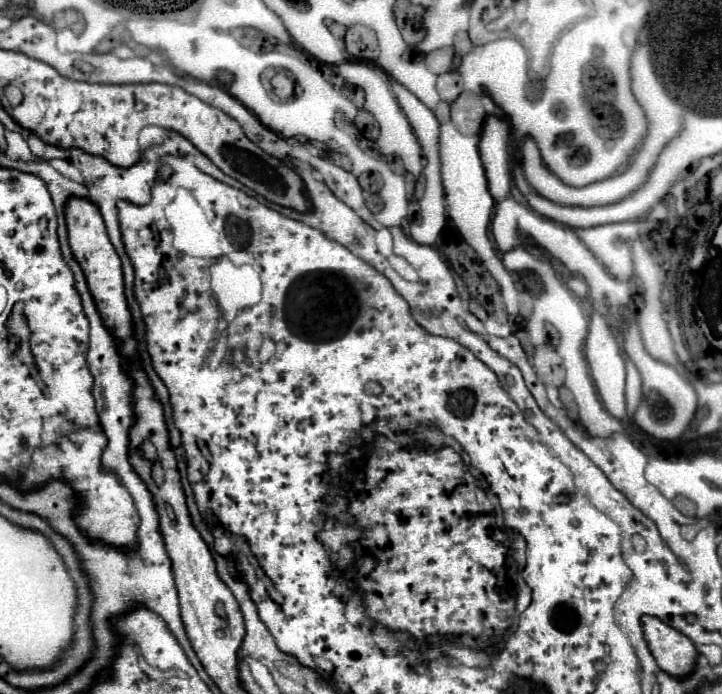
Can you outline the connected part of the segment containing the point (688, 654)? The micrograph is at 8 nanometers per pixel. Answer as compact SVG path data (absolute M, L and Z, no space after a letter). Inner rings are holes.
M644 614L640 622L644 630L644 640L660 670L680 678L696 668L698 650L682 632L648 614Z

